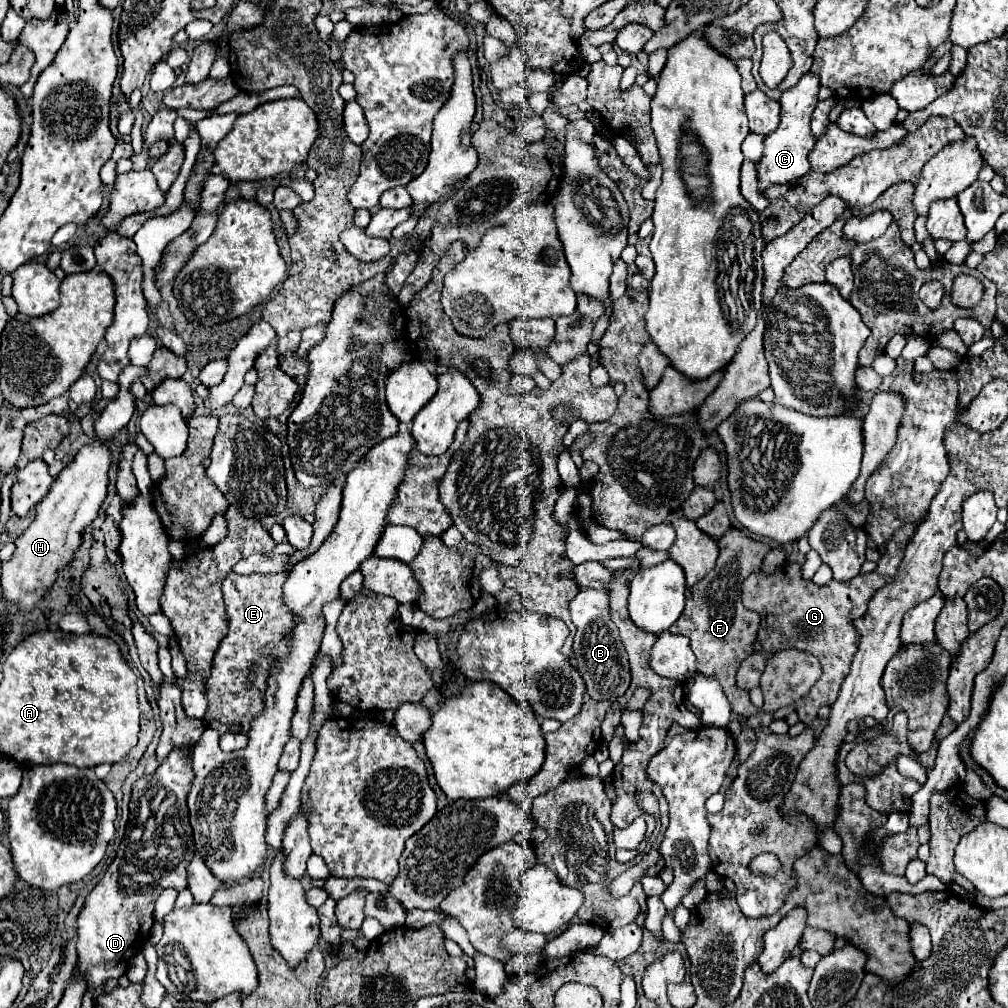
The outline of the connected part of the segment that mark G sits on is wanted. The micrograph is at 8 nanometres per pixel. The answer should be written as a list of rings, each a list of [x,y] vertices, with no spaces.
[[[902,526],[894,532],[892,540],[886,544],[886,550],[882,552],[878,560],[878,572],[870,574],[858,574],[850,582],[836,582],[832,580],[826,586],[816,586],[810,580],[804,580],[800,576],[798,564],[784,564],[780,566],[772,576],[762,576],[760,572],[748,576],[742,584],[742,604],[746,604],[750,610],[758,612],[762,622],[758,630],[758,640],[762,644],[762,650],[752,654],[742,662],[736,674],[736,682],[740,688],[754,688],[760,682],[760,676],[766,666],[766,652],[778,652],[786,648],[796,648],[808,654],[816,654],[816,658],[822,664],[822,676],[820,680],[810,688],[808,698],[800,698],[790,708],[798,714],[802,722],[808,726],[818,718],[820,706],[832,706],[838,698],[840,686],[844,678],[850,672],[852,658],[858,650],[858,630],[854,628],[854,620],[862,618],[866,614],[870,598],[876,594],[880,586],[890,582],[904,558],[904,548],[914,534],[916,526]]]

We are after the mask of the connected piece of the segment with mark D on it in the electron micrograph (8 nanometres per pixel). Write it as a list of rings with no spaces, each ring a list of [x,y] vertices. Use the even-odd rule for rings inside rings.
[[[178,748],[164,758],[164,762],[154,770],[154,774],[144,774],[138,778],[132,786],[132,798],[130,798],[130,816],[126,824],[124,838],[118,846],[116,858],[108,866],[104,878],[94,886],[94,890],[86,896],[86,902],[78,914],[78,968],[84,972],[86,984],[100,986],[108,978],[120,978],[128,962],[142,952],[150,928],[154,924],[154,904],[162,890],[174,888],[184,890],[186,884],[186,866],[196,854],[194,838],[192,838],[192,826],[190,826],[190,812],[186,808],[186,798],[190,794],[190,784],[194,782],[194,770],[192,770],[192,750],[190,748]]]

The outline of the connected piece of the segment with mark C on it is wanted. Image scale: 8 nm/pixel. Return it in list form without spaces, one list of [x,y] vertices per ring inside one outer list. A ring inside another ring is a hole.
[[[804,74],[804,78],[790,90],[786,90],[780,98],[780,124],[774,132],[764,136],[764,154],[756,164],[758,172],[758,190],[764,194],[774,184],[786,184],[802,178],[810,172],[808,152],[814,146],[814,134],[810,130],[810,116],[818,102],[816,92],[820,88],[820,80],[816,74]]]

